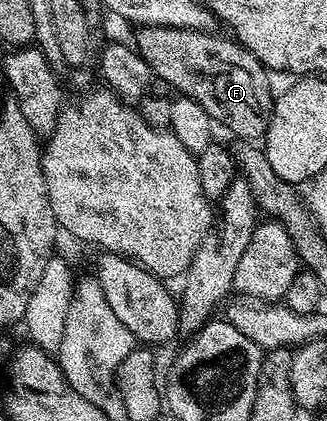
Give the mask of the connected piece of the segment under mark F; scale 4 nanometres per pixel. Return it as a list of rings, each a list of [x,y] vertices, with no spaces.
[[[144,25],[133,32],[132,44],[155,78],[163,77],[172,88],[179,89],[181,96],[192,97],[214,122],[243,142],[254,143],[265,138],[276,93],[270,90],[271,74],[266,66],[243,45],[229,36],[218,37],[217,32],[201,33],[176,27]]]

